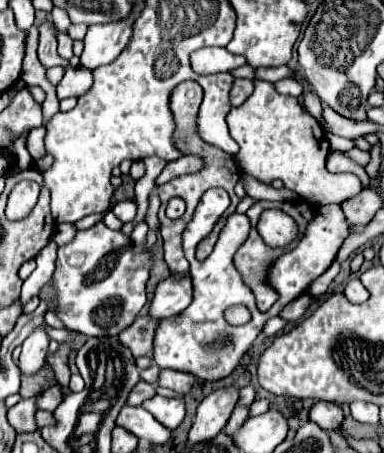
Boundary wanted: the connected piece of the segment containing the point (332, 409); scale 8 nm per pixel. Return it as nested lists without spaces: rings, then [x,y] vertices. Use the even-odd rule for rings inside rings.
[[[316,401],[312,407],[310,407],[310,421],[318,423],[322,429],[338,429],[340,423],[344,421],[344,413],[342,413],[342,407],[336,405],[336,403],[330,403],[330,401]]]

